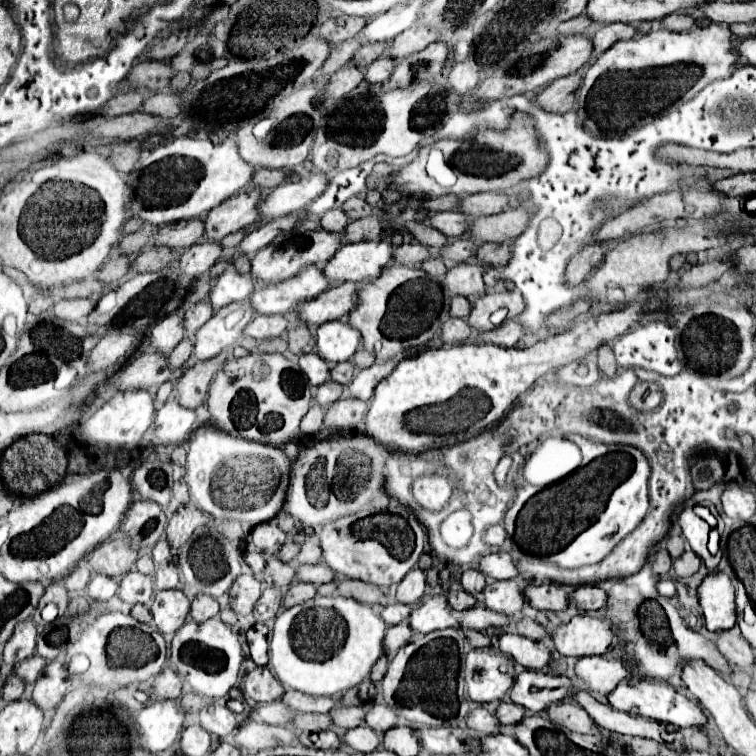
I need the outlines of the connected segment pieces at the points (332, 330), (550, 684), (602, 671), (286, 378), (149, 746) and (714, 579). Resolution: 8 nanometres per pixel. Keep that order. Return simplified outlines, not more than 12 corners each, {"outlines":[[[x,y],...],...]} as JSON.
{"outlines":[[[346,321],[322,323],[316,351],[328,363],[348,361],[360,333]],[[518,673],[510,699],[544,711],[572,691],[566,677]],[[580,657],[574,671],[588,693],[606,697],[630,675],[620,659]],[[250,353],[210,379],[190,409],[276,447],[298,435],[312,387],[298,361]],[[150,701],[138,717],[140,747],[158,753],[182,731],[174,701]],[[716,569],[696,591],[708,631],[736,625],[730,575]]]}

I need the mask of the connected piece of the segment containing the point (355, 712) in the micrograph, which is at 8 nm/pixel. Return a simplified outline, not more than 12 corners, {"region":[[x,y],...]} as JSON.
{"region":[[338,707],[330,711],[334,731],[364,723],[364,707]]}

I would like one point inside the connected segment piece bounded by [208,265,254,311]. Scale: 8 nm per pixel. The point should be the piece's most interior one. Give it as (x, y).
(230, 286)

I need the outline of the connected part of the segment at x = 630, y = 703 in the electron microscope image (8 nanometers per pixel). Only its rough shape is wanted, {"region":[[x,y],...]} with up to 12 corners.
{"region":[[620,683],[618,711],[678,727],[704,727],[696,703],[664,683]]}

